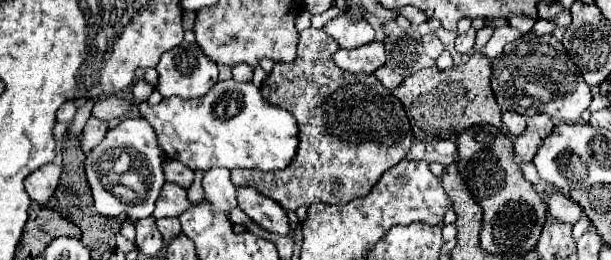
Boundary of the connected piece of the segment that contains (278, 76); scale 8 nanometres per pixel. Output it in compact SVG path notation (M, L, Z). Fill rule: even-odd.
M306 28L300 32L300 54L290 64L274 64L274 70L262 84L262 96L274 106L280 106L294 114L300 128L300 146L292 164L282 172L262 174L258 170L232 170L234 186L252 186L260 194L278 202L284 210L296 210L300 206L310 206L318 202L326 204L344 204L354 198L362 198L372 190L380 176L396 166L408 154L414 136L406 116L406 110L394 94L384 88L378 78L372 74L350 74L340 70L332 54L338 50L338 44L320 28Z

